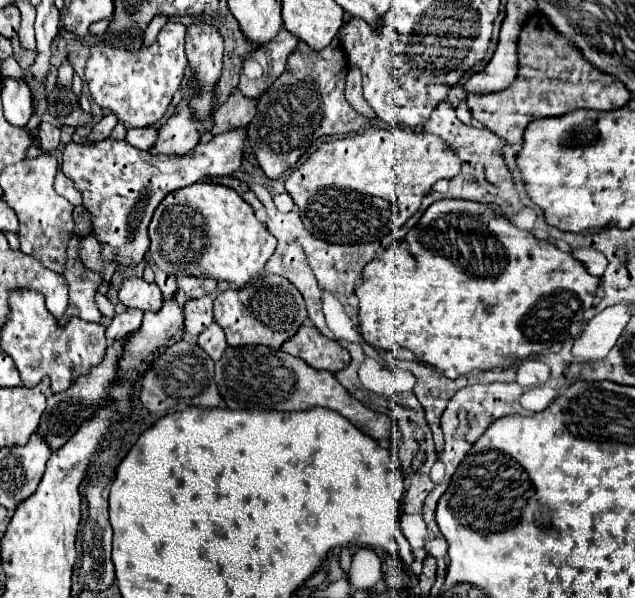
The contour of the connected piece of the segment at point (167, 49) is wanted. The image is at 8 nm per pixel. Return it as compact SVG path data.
M167 21L151 47L127 49L113 47L111 43L91 45L91 55L85 65L85 81L93 101L103 109L111 109L125 129L157 123L165 115L173 93L185 77L185 31L183 23Z

